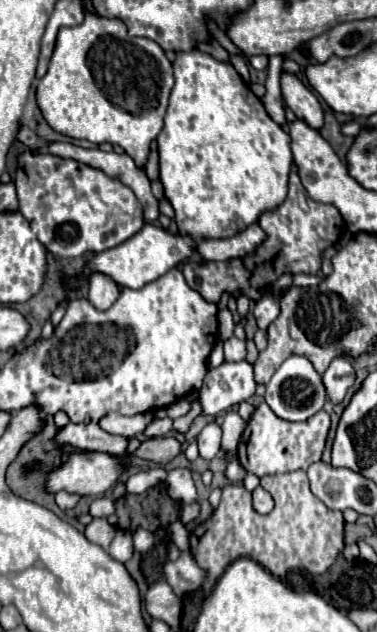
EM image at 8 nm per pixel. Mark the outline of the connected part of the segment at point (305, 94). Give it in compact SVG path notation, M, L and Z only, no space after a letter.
M282 71L280 87L284 103L296 113L296 117L306 121L310 127L320 129L324 117L322 117L322 105L316 99L316 95L294 73L288 71Z

